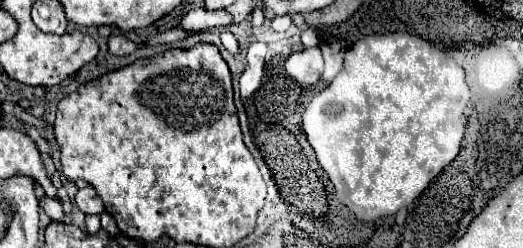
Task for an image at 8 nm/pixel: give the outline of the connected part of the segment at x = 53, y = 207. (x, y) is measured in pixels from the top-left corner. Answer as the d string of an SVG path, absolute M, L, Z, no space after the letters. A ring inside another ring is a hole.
M45 195L45 197L39 201L39 205L45 209L45 213L47 213L53 221L61 221L63 209L61 209L61 203L59 203L57 199L51 199L51 197Z

